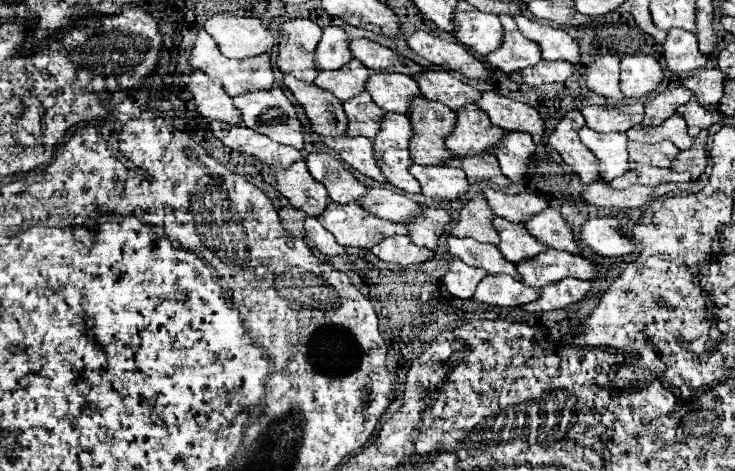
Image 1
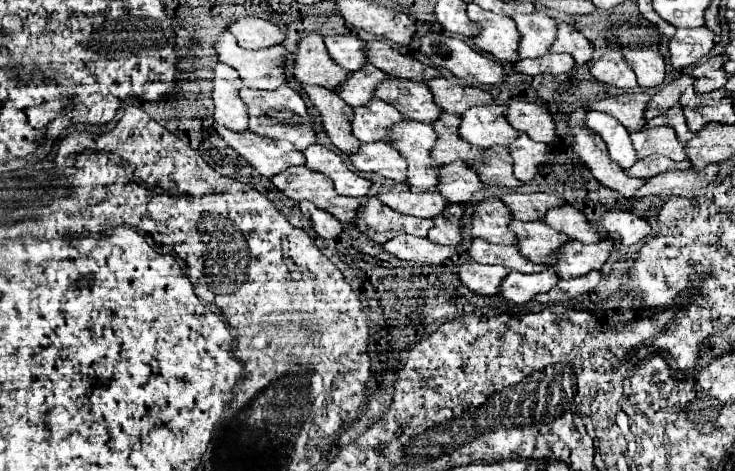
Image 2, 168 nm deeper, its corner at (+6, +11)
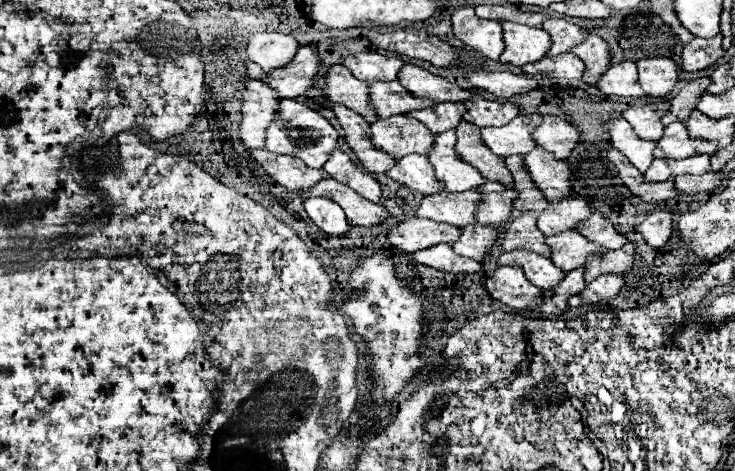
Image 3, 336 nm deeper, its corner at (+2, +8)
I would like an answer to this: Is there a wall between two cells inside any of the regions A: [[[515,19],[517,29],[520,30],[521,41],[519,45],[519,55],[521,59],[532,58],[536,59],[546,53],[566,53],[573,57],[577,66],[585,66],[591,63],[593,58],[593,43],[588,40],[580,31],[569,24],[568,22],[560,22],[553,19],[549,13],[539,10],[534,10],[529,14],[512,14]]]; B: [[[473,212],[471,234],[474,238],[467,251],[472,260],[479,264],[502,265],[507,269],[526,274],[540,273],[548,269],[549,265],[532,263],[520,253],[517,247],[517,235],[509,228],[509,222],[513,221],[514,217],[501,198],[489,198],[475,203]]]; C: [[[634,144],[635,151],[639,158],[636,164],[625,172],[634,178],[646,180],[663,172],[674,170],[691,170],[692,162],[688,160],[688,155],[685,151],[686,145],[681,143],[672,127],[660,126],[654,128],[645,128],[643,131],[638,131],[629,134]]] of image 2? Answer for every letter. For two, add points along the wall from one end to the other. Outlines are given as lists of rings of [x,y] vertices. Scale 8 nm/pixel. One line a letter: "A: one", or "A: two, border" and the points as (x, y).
A: two, border (558, 22), (556, 38), (549, 47), (549, 51)
B: two, border (474, 238), (483, 238), (493, 243), (516, 245)
C: two, border (639, 159), (649, 155), (664, 155), (676, 161), (687, 160)

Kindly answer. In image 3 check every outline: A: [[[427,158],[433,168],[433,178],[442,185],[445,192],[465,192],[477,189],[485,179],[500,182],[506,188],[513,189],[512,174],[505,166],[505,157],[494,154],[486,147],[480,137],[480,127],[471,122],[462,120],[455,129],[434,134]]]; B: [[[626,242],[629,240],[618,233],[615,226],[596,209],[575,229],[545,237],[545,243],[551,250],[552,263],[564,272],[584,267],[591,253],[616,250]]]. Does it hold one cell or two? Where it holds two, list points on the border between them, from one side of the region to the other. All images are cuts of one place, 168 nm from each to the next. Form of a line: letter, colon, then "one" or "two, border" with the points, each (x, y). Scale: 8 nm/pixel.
A: two, border (455, 129), (455, 154), (460, 160), (469, 163), (484, 179)
B: two, border (575, 229), (591, 241), (607, 249)

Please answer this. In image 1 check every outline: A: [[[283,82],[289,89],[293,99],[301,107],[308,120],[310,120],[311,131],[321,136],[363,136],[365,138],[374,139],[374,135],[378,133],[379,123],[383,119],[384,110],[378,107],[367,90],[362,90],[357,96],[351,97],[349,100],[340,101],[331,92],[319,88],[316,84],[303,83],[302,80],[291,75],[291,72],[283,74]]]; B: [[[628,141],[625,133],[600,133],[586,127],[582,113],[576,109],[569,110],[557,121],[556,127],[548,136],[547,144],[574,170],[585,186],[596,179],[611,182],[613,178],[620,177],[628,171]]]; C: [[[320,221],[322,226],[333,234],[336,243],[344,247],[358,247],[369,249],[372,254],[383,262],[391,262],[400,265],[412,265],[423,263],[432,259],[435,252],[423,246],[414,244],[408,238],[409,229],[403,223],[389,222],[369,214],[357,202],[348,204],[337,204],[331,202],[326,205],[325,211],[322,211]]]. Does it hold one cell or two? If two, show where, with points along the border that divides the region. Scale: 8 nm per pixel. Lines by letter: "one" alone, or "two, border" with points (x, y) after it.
A: two, border (342, 101), (341, 106), (347, 120), (346, 133)
B: two, border (584, 126), (579, 130), (578, 137), (595, 158), (599, 178)
C: two, border (406, 235), (386, 235), (368, 248)

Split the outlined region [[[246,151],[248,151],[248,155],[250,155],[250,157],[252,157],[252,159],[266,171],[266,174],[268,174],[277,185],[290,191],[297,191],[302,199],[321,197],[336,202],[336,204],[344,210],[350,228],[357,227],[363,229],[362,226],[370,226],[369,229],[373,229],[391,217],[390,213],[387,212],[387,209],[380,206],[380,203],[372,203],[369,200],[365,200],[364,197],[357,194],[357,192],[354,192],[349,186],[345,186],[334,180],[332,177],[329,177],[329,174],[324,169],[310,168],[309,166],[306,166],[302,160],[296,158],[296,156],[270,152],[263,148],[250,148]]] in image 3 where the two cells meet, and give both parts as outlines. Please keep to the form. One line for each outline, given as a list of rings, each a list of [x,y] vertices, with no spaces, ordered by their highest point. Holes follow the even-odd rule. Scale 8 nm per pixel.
[[[250,148],[246,151],[274,183],[290,191],[308,189],[322,178],[329,178],[324,169],[310,168],[296,156],[270,152],[263,148]]]
[[[332,177],[322,178],[311,188],[297,191],[297,193],[302,199],[321,197],[336,202],[344,210],[350,228],[363,229],[362,226],[370,226],[369,229],[373,229],[391,217],[387,209],[380,206],[380,203],[365,200],[352,188],[341,184]]]

